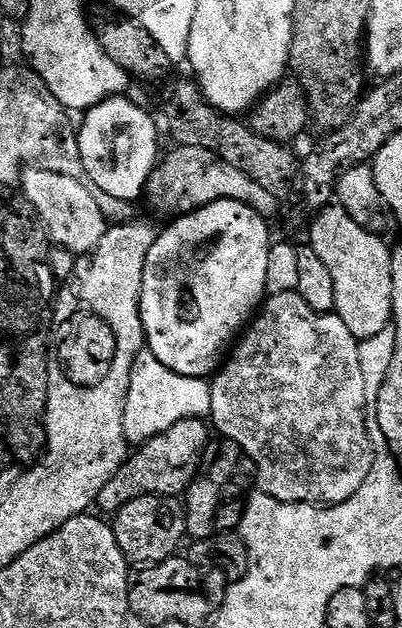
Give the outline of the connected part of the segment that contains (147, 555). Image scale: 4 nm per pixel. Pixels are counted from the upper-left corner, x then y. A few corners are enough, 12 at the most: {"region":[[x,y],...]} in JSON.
{"region":[[146,495],[114,512],[131,565],[172,558],[187,535],[178,498]]}

